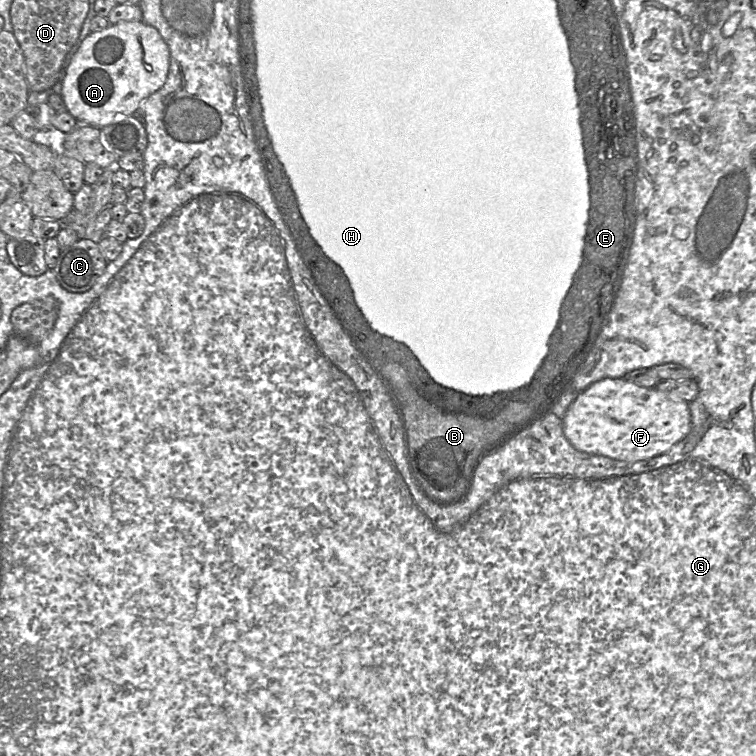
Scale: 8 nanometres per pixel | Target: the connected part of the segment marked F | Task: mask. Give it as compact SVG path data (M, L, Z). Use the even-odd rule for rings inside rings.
M605 378L592 384L576 398L563 419L563 432L574 448L620 461L640 461L662 455L685 438L691 426L690 403L673 400L655 387L638 386L625 378Z

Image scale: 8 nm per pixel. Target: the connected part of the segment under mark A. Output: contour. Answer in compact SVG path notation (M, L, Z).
M122 21L110 24L104 30L91 32L81 42L66 69L61 97L65 102L67 112L79 124L103 128L116 119L135 114L143 101L164 85L169 65L169 47L156 28L143 21Z

